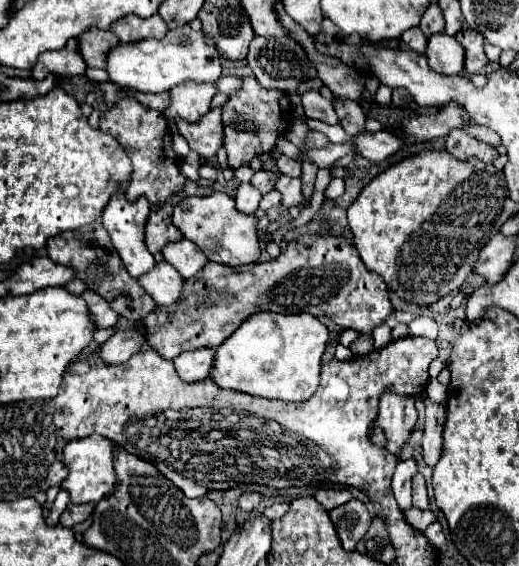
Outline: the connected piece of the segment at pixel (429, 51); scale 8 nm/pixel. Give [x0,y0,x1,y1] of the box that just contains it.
[423,33,463,75]

